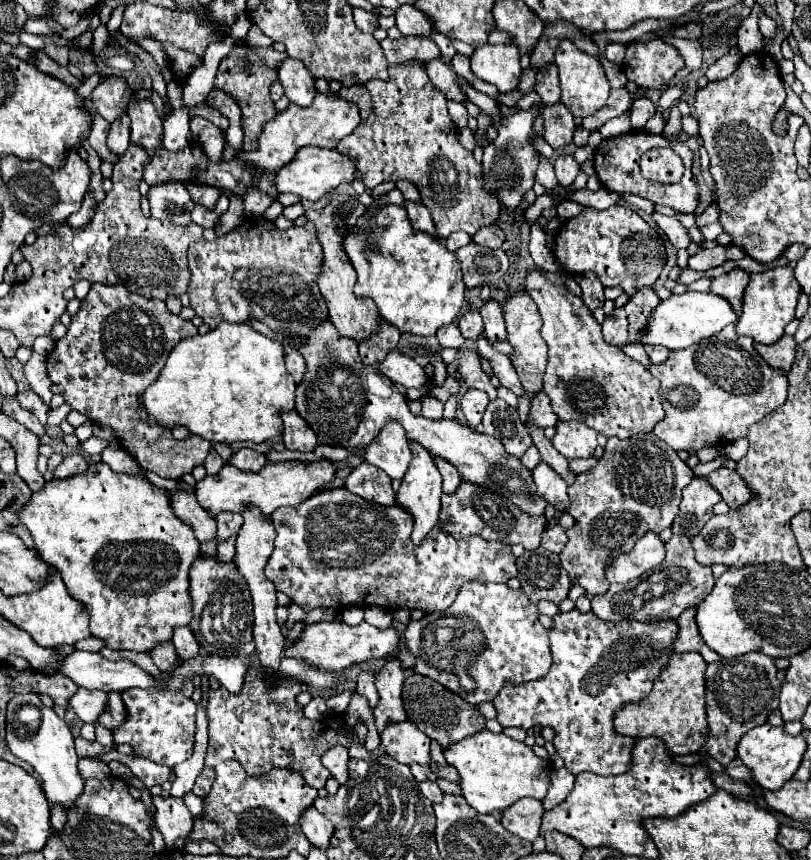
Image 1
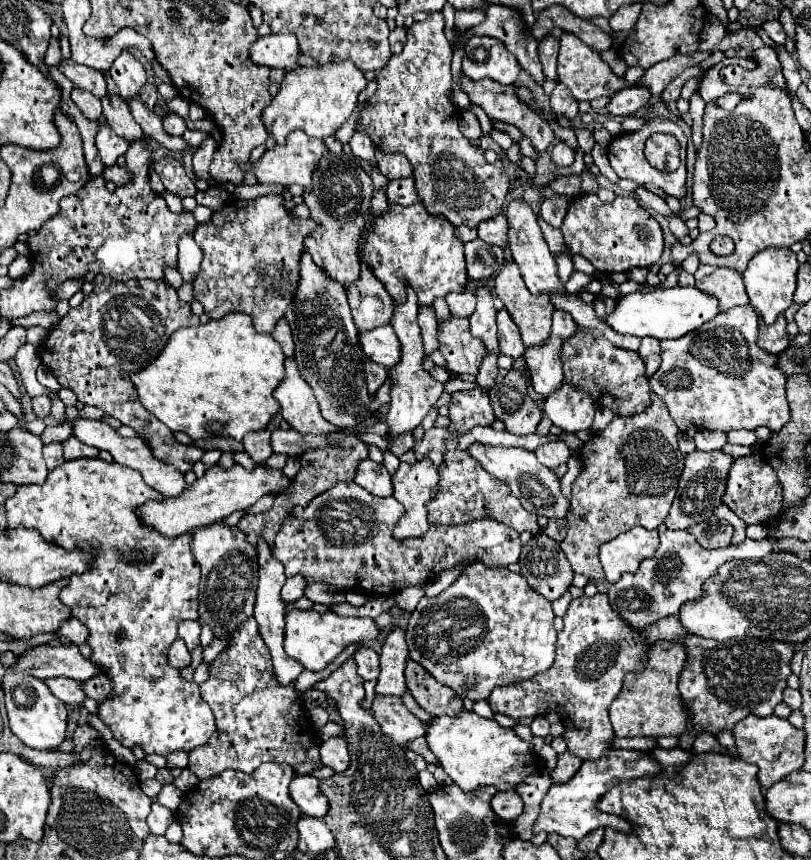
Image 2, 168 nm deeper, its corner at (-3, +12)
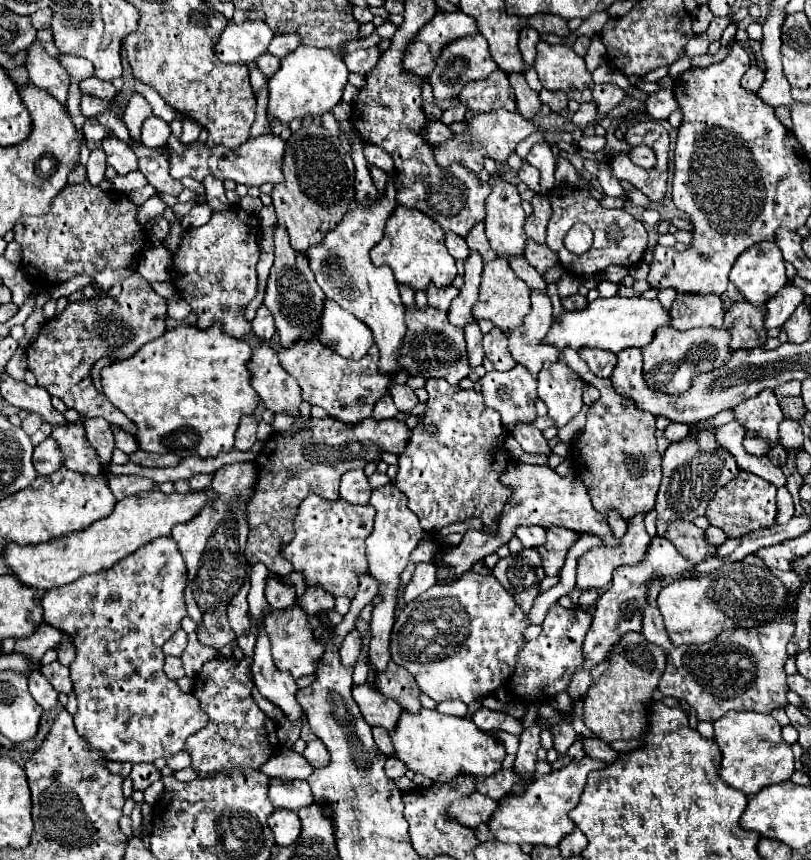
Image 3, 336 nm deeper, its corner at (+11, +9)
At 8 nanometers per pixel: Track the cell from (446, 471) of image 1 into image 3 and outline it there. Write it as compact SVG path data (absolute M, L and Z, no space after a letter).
M373 417L363 419L357 425L341 425L339 421L309 419L303 429L275 431L259 451L257 465L257 485L255 497L247 505L249 521L249 539L245 557L249 563L263 563L271 573L289 575L293 565L281 557L281 547L289 543L293 519L297 507L309 493L315 493L323 499L339 497L339 479L343 473L353 469L363 469L371 461L371 445L377 453L395 453L399 455L405 449L409 439L409 429L399 419L375 421Z

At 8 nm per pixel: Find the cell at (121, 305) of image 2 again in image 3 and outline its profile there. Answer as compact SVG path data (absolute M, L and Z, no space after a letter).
M133 273L123 281L123 291L117 297L97 297L69 303L63 313L55 319L49 319L43 325L43 333L37 337L33 345L29 345L27 359L29 371L35 375L37 385L45 387L49 395L59 397L67 407L75 409L83 417L103 417L113 425L119 425L125 431L133 431L133 423L121 415L105 395L97 393L91 383L91 365L101 357L111 357L121 361L131 357L145 343L161 337L167 319L165 299L159 297L139 273Z

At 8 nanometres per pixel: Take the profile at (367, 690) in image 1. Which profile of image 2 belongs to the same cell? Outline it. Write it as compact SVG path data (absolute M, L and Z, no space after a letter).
M357 648L355 662L359 666L359 676L363 680L377 680L379 678L379 656L371 648Z

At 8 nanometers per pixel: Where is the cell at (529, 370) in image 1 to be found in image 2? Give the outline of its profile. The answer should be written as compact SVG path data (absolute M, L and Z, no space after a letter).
M515 262L505 264L503 270L497 274L495 278L495 294L503 300L507 312L511 314L513 322L519 326L521 330L521 338L525 348L535 348L535 346L543 346L547 342L547 336L551 332L551 314L553 314L553 304L549 302L547 296L531 296L531 292L527 292L527 286L523 284L523 278L519 274L519 268Z

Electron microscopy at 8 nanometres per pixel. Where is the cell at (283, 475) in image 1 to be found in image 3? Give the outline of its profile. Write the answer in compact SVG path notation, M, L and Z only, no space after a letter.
M147 491L139 495L125 497L115 503L111 515L95 521L83 531L75 531L45 543L37 545L15 545L5 549L5 559L9 567L15 571L19 581L23 585L35 587L35 589L53 589L63 587L67 583L73 583L81 575L93 575L103 569L109 569L123 557L135 553L145 543L157 539L157 537L169 537L171 529L179 523L187 523L193 519L205 503L211 503L215 495L211 491L191 491L187 495L171 493L165 495L161 491Z

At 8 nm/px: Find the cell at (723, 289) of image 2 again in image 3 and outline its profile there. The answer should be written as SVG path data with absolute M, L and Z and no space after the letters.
M677 295L669 319L677 331L695 327L723 327L723 299L719 295Z

